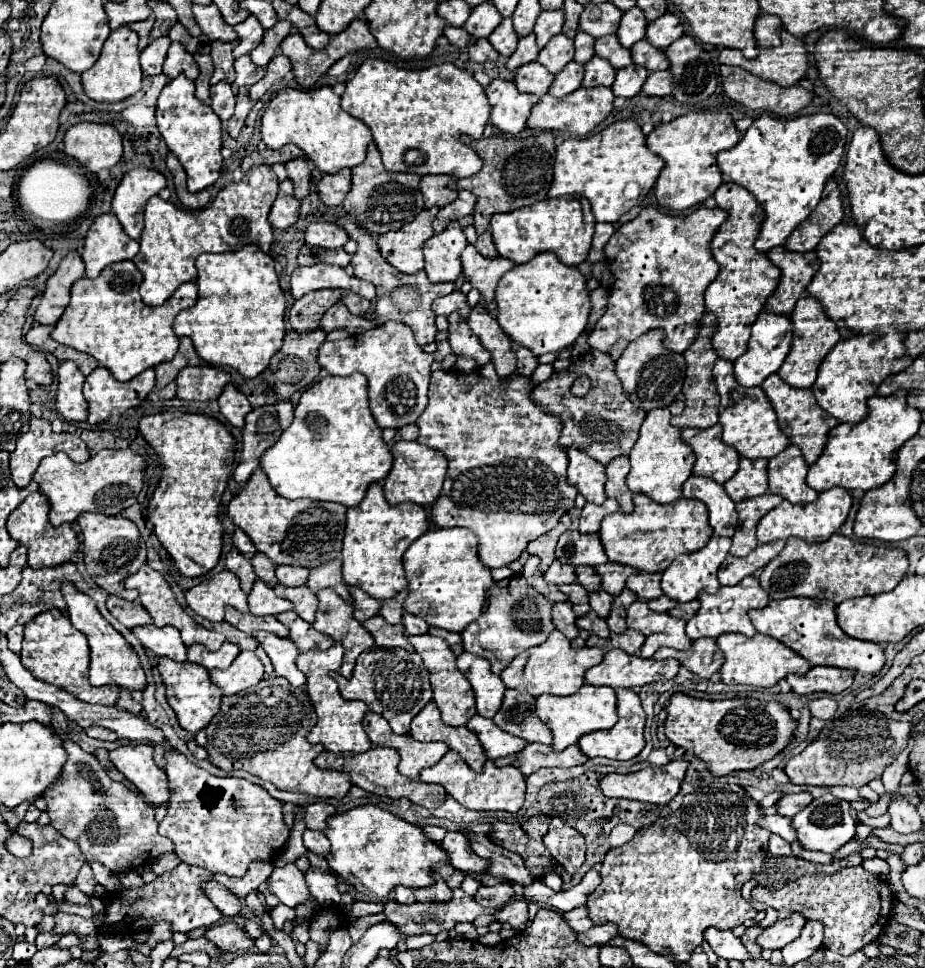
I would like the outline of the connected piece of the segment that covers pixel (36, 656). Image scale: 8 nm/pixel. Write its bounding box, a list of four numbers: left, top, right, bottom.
[21,609,119,705]

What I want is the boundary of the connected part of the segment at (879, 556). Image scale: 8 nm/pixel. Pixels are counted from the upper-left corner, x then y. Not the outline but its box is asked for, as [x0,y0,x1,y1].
[759,533,907,603]

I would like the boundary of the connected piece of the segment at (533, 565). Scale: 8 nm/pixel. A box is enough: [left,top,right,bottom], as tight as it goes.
[523,556,540,579]

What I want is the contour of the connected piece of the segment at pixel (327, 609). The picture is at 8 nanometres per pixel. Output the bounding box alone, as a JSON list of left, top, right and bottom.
[313,589,373,677]

